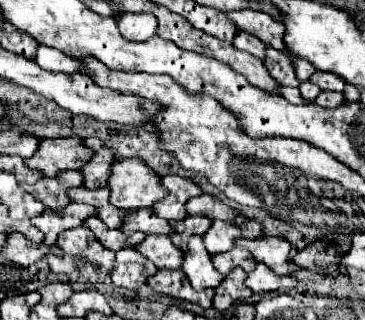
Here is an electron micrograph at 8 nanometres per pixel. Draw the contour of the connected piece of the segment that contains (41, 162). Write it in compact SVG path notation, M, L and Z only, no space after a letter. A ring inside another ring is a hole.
M70 135L60 139L44 139L34 157L26 159L28 167L38 169L44 177L56 177L62 171L82 169L94 151L84 143L82 137Z

